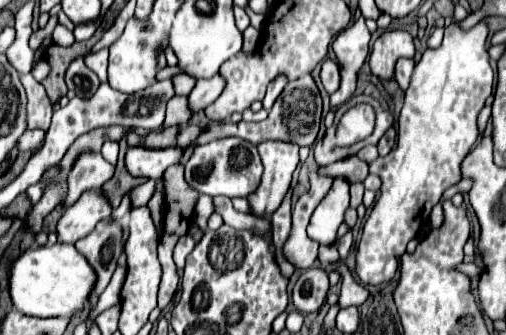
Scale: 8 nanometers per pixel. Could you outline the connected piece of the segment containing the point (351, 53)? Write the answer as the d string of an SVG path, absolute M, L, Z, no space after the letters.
M365 18L356 20L354 24L346 26L332 42L332 50L340 64L340 88L330 96L332 108L338 108L346 100L352 98L356 90L356 72L368 58L370 52L370 32L366 28Z

